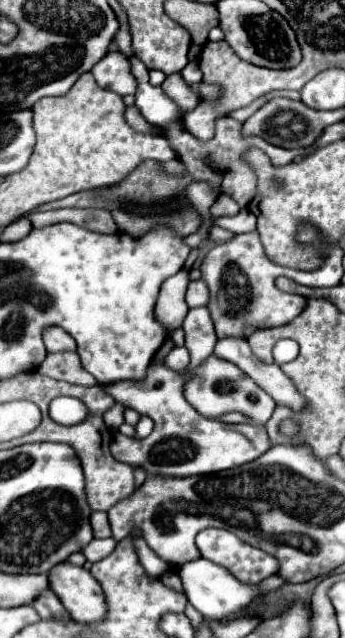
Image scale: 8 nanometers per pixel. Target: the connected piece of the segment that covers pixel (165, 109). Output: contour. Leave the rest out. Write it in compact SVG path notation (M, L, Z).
M131 57L133 75L137 77L137 93L135 93L135 105L139 107L141 115L151 125L171 125L177 119L181 119L179 107L163 93L161 87L151 87L147 67L137 59Z

